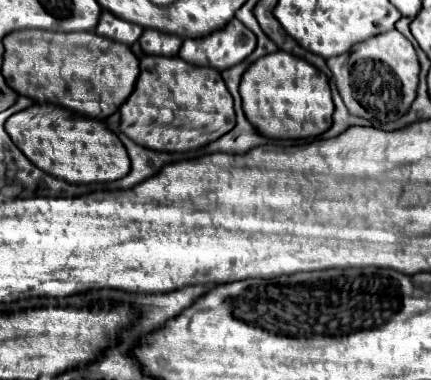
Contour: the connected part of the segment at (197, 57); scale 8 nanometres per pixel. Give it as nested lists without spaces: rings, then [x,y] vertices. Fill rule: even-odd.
[[[233,18],[225,28],[205,38],[185,40],[179,56],[195,66],[225,70],[243,62],[255,50],[255,44],[255,34],[249,32],[241,22],[237,22],[237,18]]]

